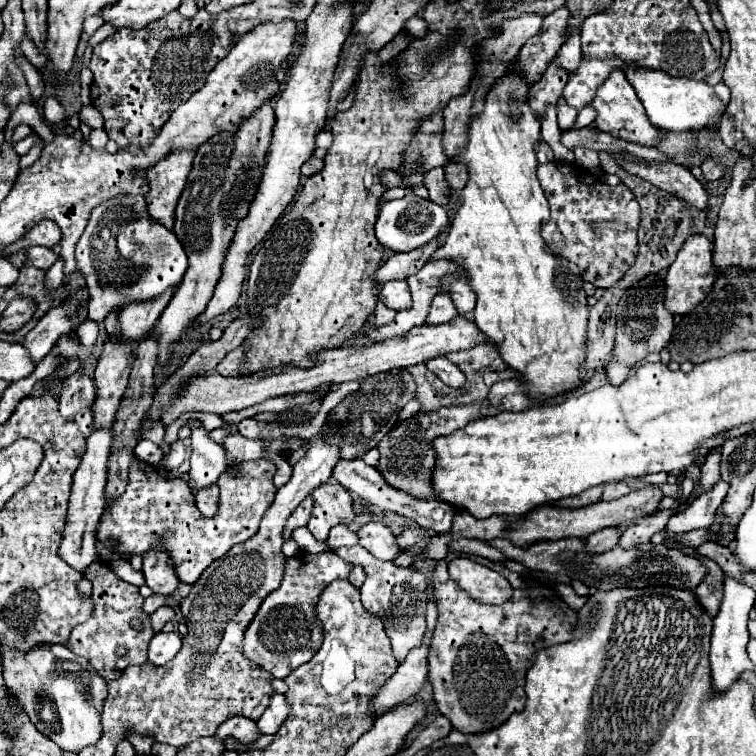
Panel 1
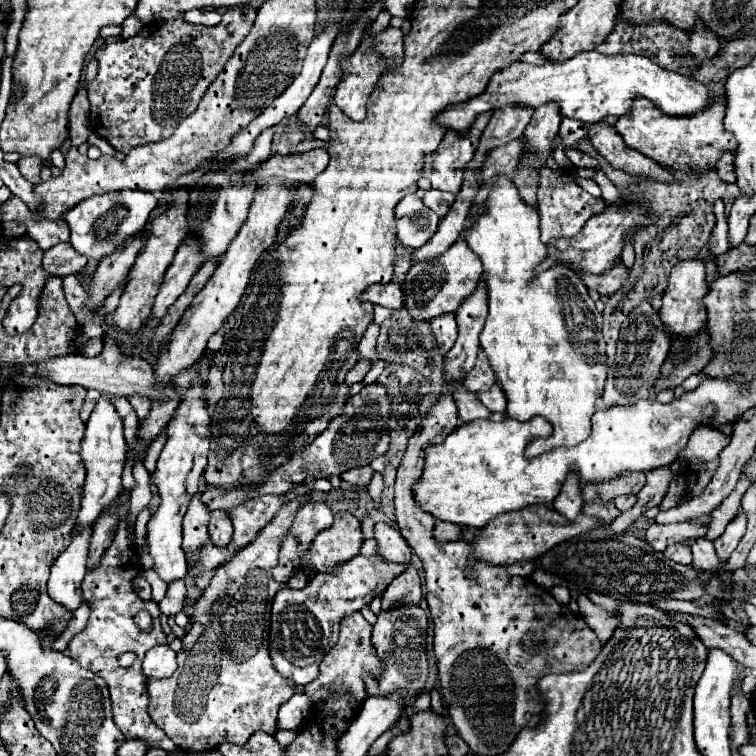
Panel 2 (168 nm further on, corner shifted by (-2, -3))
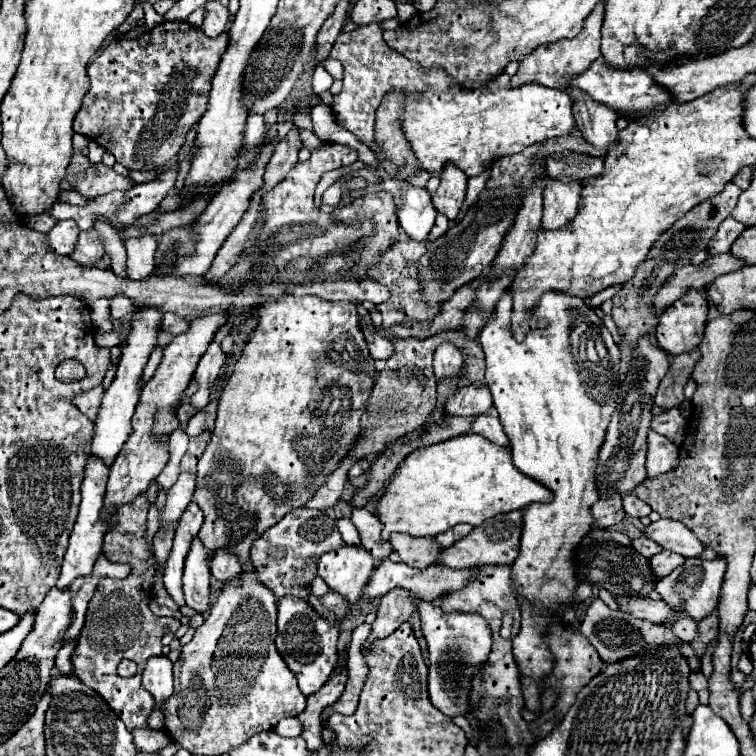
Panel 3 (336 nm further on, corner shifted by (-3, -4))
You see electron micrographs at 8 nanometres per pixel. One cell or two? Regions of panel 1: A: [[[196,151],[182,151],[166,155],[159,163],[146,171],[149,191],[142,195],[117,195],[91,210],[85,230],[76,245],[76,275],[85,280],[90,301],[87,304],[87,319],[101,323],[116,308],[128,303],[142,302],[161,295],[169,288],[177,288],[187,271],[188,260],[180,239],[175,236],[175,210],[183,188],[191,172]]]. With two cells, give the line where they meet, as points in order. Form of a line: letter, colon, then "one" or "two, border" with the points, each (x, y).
A: two, border (144, 196), (148, 216), (153, 221), (163, 224), (172, 230)

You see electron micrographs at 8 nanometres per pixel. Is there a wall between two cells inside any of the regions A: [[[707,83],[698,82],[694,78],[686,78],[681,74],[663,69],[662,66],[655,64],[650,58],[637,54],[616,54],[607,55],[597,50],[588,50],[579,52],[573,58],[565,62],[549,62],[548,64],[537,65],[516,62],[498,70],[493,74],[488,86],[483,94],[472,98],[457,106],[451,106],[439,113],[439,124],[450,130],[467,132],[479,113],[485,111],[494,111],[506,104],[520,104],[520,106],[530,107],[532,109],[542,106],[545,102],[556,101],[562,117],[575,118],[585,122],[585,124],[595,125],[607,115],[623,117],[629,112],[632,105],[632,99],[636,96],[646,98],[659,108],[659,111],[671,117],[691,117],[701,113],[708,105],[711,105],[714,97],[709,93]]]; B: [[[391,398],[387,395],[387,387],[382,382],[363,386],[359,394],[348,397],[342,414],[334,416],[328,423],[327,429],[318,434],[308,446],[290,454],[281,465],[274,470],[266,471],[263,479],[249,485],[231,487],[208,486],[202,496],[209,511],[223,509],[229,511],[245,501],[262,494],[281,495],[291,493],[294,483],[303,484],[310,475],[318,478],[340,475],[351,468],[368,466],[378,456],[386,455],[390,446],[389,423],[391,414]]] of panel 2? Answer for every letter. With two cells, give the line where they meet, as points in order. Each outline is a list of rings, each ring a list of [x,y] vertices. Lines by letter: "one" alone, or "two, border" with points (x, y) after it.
A: one
B: one

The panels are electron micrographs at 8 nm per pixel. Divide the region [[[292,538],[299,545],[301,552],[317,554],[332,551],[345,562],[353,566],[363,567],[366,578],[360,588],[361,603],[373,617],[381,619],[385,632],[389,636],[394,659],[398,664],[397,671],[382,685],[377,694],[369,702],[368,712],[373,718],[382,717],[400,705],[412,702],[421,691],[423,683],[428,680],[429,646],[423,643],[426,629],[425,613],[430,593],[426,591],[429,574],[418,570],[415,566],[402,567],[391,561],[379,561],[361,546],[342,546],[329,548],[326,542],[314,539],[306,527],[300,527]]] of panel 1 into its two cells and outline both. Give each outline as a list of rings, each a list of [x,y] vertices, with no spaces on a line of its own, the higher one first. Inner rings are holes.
[[[300,527],[293,533],[292,538],[299,545],[301,552],[317,554],[332,551],[345,562],[353,566],[363,567],[366,578],[360,588],[361,603],[364,609],[373,617],[381,619],[385,632],[389,636],[394,659],[397,664],[404,663],[408,653],[423,644],[426,629],[425,613],[430,593],[426,591],[429,574],[418,570],[415,566],[402,567],[391,561],[379,561],[361,546],[342,546],[337,549],[329,548],[326,542],[314,539],[306,527]]]
[[[423,643],[408,653],[404,663],[398,664],[397,671],[369,702],[368,712],[373,718],[412,702],[428,680],[428,651],[429,646]]]

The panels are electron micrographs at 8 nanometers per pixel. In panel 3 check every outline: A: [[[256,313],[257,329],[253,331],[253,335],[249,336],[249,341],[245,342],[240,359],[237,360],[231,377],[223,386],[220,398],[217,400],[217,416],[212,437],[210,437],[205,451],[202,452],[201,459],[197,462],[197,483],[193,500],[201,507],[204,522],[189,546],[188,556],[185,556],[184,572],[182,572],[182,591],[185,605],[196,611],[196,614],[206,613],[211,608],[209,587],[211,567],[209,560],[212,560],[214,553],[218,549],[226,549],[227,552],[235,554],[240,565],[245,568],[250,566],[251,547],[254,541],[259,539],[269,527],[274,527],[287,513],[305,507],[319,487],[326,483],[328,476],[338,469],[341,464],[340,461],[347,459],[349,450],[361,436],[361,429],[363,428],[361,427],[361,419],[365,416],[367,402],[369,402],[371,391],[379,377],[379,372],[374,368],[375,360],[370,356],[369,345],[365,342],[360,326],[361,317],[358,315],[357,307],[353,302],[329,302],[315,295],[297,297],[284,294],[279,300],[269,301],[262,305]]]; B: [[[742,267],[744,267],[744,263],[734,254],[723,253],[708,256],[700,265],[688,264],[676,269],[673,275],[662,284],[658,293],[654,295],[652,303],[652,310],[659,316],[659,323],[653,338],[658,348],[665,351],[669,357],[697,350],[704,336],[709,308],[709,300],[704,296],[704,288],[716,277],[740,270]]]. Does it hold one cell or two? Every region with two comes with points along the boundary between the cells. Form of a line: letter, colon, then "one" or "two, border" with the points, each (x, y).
A: two, border (198, 535), (204, 547), (209, 559)
B: two, border (702, 291), (690, 288), (660, 316)

